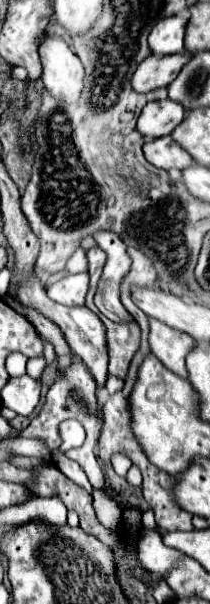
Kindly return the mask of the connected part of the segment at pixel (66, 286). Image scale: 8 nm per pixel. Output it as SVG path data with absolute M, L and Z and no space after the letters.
M89 273L67 275L47 289L47 295L61 305L83 305L89 287Z

